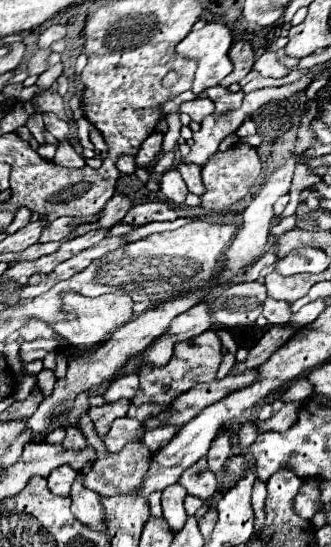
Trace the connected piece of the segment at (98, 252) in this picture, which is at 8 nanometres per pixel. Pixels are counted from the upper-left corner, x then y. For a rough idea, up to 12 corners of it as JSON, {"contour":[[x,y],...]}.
{"contour":[[106,237],[62,261],[40,285],[22,287],[20,297],[38,297],[70,279],[90,261],[124,247],[122,237]]}

